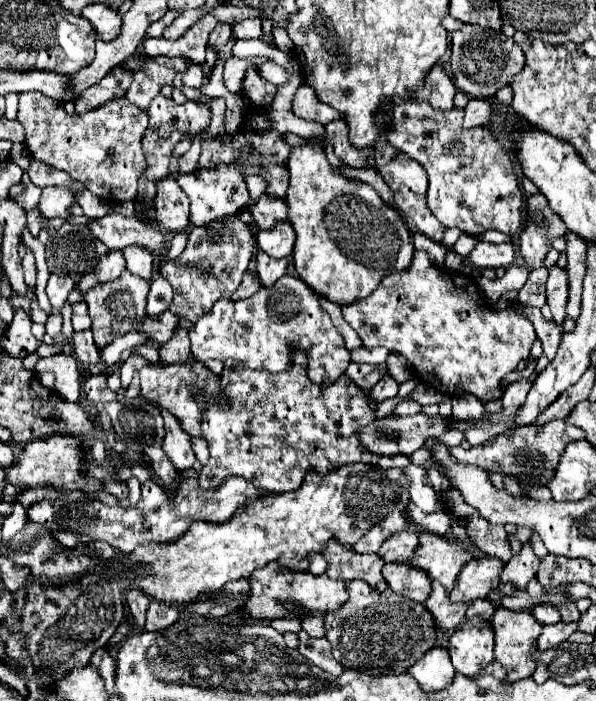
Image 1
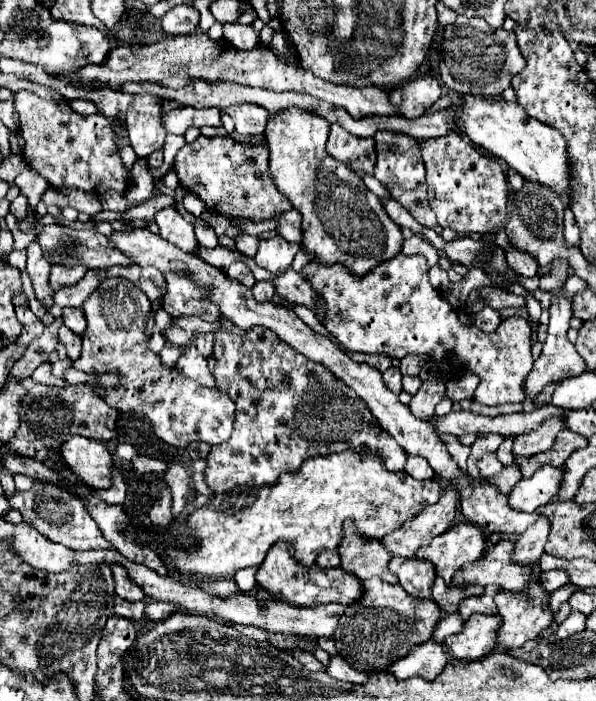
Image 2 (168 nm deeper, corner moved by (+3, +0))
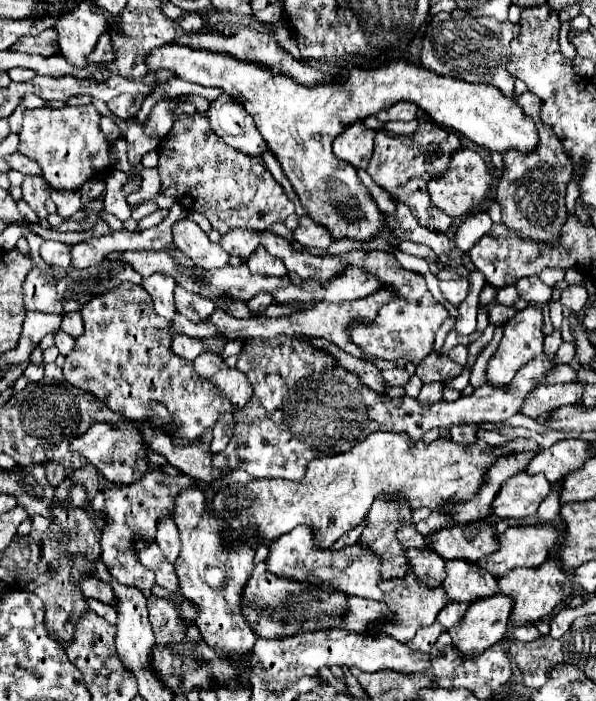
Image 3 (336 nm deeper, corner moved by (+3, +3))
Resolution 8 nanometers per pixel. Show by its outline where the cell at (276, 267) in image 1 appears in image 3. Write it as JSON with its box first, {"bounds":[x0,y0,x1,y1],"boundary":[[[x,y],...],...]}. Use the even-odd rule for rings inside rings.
{"bounds":[247,293,273,317],"boundary":[[[259,293],[259,295],[255,295],[255,297],[251,297],[251,299],[247,301],[247,307],[249,307],[251,315],[259,317],[259,315],[265,313],[265,309],[271,305],[271,301],[273,301],[273,299],[271,299],[269,293]]]}

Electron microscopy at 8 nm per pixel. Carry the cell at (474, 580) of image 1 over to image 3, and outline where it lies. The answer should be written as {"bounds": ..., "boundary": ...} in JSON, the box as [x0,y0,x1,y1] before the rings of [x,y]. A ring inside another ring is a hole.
{"bounds":[477,525,559,577],"boundary":[[[519,525],[509,527],[501,537],[501,547],[489,557],[477,561],[477,565],[495,577],[503,577],[517,567],[537,567],[557,545],[559,531],[555,525]]]}

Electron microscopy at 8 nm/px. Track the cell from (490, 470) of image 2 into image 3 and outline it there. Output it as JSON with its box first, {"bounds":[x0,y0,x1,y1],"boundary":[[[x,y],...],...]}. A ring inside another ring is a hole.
{"bounds":[449,425,477,445],"boundary":[[[457,425],[449,429],[451,437],[463,445],[471,445],[473,439],[477,439],[477,427],[475,425]]]}

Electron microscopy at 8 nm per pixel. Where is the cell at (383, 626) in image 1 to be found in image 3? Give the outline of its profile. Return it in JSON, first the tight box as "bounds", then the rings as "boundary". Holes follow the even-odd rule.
{"bounds":[381,573,449,641],"boundary":[[[407,573],[405,577],[401,579],[389,579],[389,581],[381,581],[381,591],[385,595],[385,603],[389,605],[389,609],[393,611],[393,617],[397,619],[395,623],[389,623],[389,625],[383,625],[381,633],[387,633],[389,637],[397,639],[397,641],[407,641],[413,637],[413,633],[417,633],[417,629],[421,627],[427,627],[435,621],[437,613],[447,605],[449,597],[445,593],[445,589],[441,587],[435,587],[435,589],[429,589],[427,585],[419,583],[417,577],[413,577],[413,573]]]}

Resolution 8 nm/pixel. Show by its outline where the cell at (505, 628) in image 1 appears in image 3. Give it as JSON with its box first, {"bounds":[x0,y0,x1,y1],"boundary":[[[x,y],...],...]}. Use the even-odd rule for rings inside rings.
{"bounds":[499,559,575,627],"boundary":[[[553,559],[541,563],[537,569],[519,567],[519,569],[509,571],[505,577],[499,579],[499,587],[501,587],[501,593],[515,597],[515,605],[511,613],[511,623],[515,627],[525,625],[525,623],[535,623],[541,617],[551,615],[557,605],[565,603],[575,593],[575,583],[571,575],[563,567],[559,567],[559,563]]]}

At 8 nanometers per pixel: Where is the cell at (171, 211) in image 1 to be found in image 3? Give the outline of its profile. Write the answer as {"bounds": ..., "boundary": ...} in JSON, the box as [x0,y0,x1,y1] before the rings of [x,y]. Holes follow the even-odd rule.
{"bounds":[173,219,229,269],"boundary":[[[183,219],[173,227],[173,237],[181,253],[191,257],[197,267],[215,269],[229,263],[229,253],[223,251],[217,243],[209,241],[207,233],[189,219]]]}

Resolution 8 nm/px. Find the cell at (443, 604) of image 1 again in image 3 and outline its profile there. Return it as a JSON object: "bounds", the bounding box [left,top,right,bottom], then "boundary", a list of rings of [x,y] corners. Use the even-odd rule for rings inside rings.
{"bounds":[443,561,497,601],"boundary":[[[449,561],[443,587],[451,601],[477,601],[497,593],[497,577],[477,569],[471,561]]]}

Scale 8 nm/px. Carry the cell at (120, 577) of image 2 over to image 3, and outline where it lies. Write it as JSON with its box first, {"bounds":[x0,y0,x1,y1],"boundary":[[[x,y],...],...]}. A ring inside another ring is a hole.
{"bounds":[101,469,197,589],"boundary":[[[151,469],[145,473],[143,479],[135,481],[133,485],[105,485],[103,495],[105,495],[105,527],[101,529],[101,559],[109,567],[111,575],[123,583],[131,585],[137,589],[151,589],[155,585],[155,573],[147,567],[143,567],[137,561],[137,543],[145,541],[151,545],[155,541],[155,527],[161,521],[161,517],[171,517],[175,509],[175,497],[191,487],[197,485],[191,477],[187,475],[165,475],[161,469]]]}

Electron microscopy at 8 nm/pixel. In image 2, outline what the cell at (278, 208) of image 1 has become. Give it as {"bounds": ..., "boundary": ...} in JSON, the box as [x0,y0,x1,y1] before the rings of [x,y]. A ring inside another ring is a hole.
{"bounds":[277,210,301,242],"boundary":[[[289,210],[283,212],[281,216],[277,216],[277,234],[283,236],[285,240],[291,242],[301,242],[301,214],[297,210]]]}

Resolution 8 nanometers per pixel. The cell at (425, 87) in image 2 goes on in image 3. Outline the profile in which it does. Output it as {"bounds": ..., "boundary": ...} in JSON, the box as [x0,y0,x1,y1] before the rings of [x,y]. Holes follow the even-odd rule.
{"bounds":[375,103,417,123],"boundary":[[[395,103],[389,109],[383,109],[375,115],[379,121],[387,123],[387,121],[413,121],[417,117],[417,105],[415,103]]]}

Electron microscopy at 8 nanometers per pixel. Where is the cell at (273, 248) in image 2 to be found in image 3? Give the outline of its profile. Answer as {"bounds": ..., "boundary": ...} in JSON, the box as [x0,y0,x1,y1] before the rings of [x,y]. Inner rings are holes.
{"bounds":[247,247,287,277],"boundary":[[[259,247],[247,261],[247,267],[253,275],[263,275],[263,277],[285,277],[287,269],[281,259],[269,255],[263,247]]]}

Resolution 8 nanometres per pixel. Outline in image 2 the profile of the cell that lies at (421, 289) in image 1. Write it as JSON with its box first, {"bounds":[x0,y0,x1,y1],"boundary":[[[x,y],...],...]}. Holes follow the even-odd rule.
{"bounds":[301,254,533,406],"boundary":[[[397,254],[389,262],[383,262],[377,268],[373,268],[373,272],[369,272],[361,280],[351,276],[339,264],[319,266],[315,262],[309,262],[303,266],[301,272],[309,278],[311,286],[325,298],[325,302],[329,306],[329,316],[323,324],[327,326],[329,332],[333,332],[337,336],[337,340],[347,350],[361,352],[361,354],[385,354],[391,358],[405,358],[407,354],[429,356],[429,352],[433,352],[435,346],[441,346],[443,352],[447,354],[445,364],[449,368],[443,372],[459,370],[459,372],[473,372],[479,376],[479,386],[473,396],[475,402],[487,404],[487,406],[507,404],[507,402],[523,402],[525,394],[521,392],[521,384],[525,382],[527,372],[533,368],[529,322],[521,316],[511,316],[511,318],[503,320],[497,326],[497,330],[491,334],[483,332],[475,324],[461,322],[459,310],[453,308],[449,304],[449,300],[429,284],[429,278],[427,278],[429,266],[427,266],[427,260],[423,254],[413,254],[413,256]]]}

